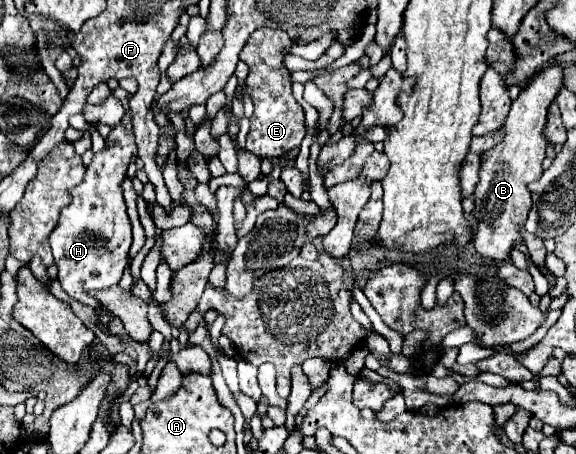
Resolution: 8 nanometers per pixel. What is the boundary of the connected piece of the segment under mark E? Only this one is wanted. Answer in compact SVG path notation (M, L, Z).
M260 28L252 32L248 44L240 52L240 60L248 64L250 74L246 78L246 92L254 102L254 116L250 118L250 132L246 138L246 150L254 156L280 158L292 148L298 148L304 140L304 110L292 96L292 76L284 66L286 50L296 42L284 32L274 28Z

